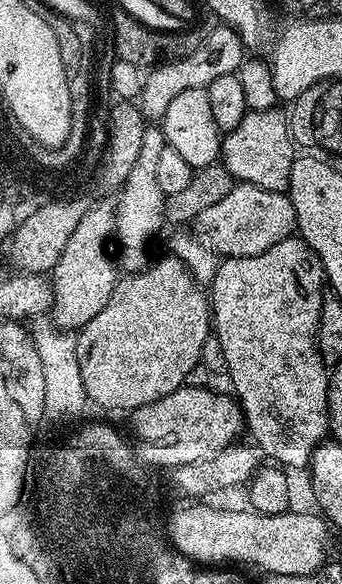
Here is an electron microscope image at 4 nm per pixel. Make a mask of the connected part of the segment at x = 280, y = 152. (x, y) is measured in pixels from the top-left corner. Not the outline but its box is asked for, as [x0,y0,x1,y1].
[221,110,296,192]

